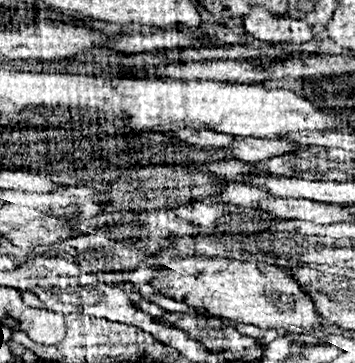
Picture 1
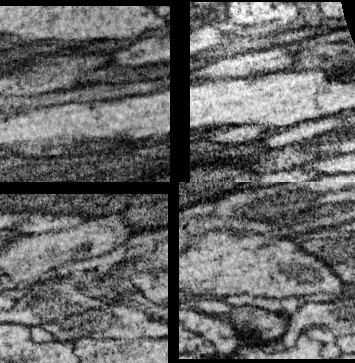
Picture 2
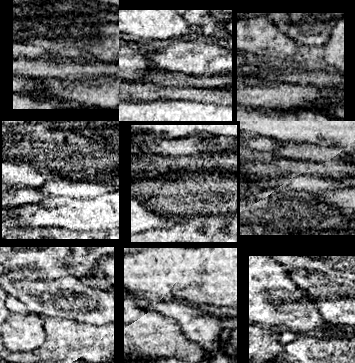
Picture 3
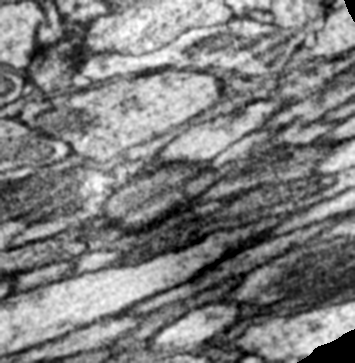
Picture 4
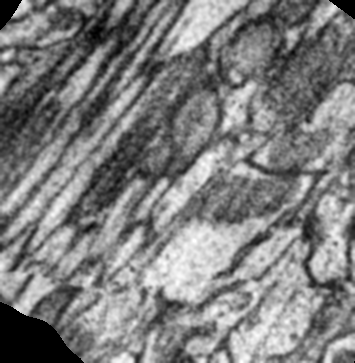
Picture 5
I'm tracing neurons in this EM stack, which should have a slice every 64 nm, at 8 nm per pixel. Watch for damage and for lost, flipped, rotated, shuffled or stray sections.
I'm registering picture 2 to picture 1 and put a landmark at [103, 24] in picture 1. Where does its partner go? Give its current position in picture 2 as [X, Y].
[77, 49]

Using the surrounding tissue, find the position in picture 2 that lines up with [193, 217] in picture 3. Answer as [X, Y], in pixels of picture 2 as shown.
[194, 201]

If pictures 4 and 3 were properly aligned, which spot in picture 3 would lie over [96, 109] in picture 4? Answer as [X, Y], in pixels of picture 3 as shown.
[231, 282]

